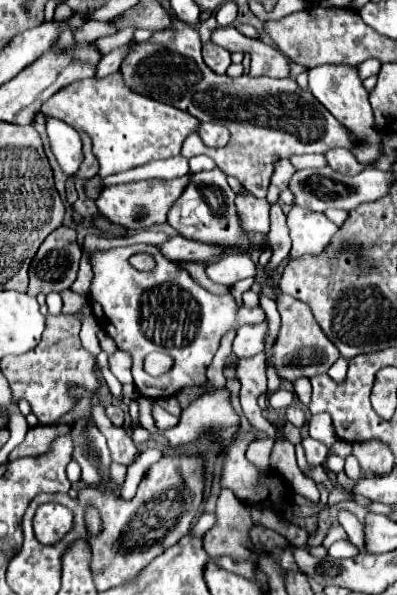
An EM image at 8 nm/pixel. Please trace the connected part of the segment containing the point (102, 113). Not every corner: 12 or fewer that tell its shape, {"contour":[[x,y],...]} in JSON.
{"contour":[[121,73],[75,81],[43,113],[91,137],[99,177],[181,153],[223,125],[133,93]]}

